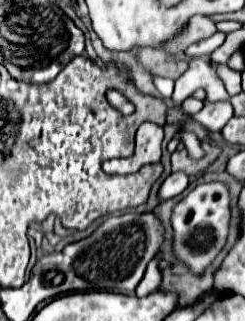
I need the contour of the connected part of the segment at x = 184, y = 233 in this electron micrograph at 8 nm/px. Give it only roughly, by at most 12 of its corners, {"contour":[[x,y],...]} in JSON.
{"contour":[[199,183],[173,209],[175,253],[199,275],[229,231],[227,185]]}

